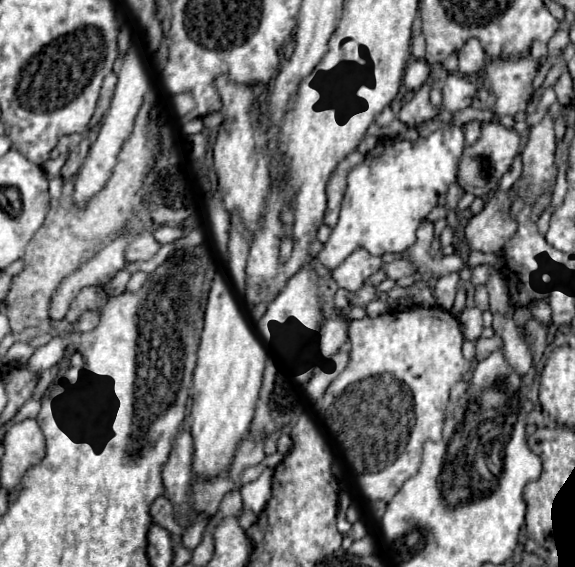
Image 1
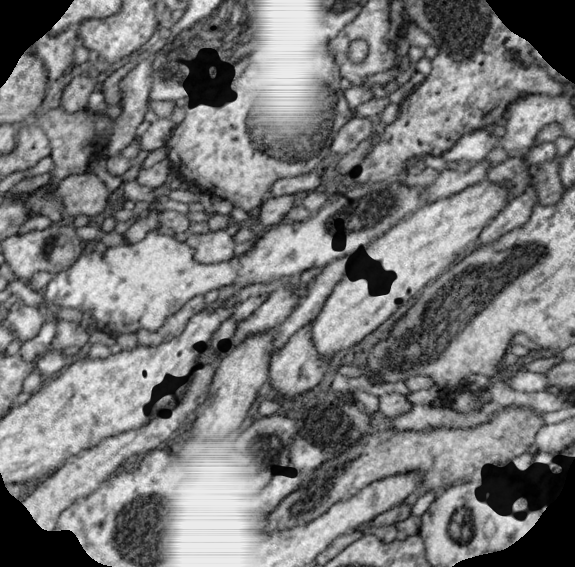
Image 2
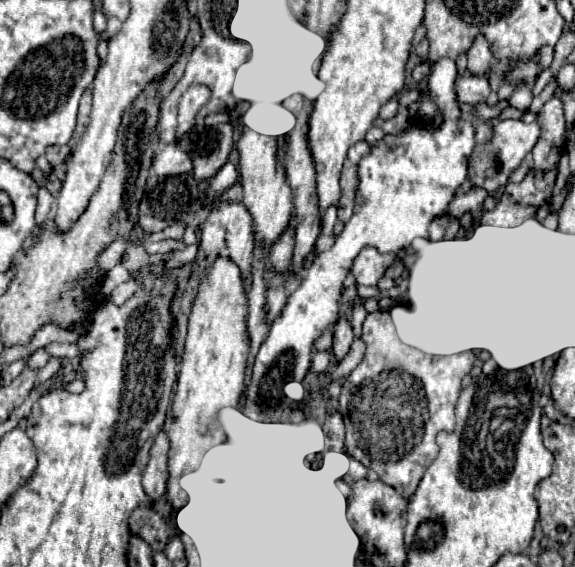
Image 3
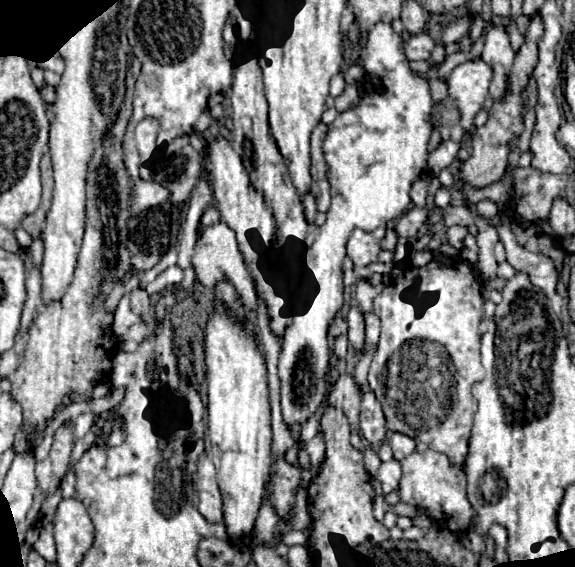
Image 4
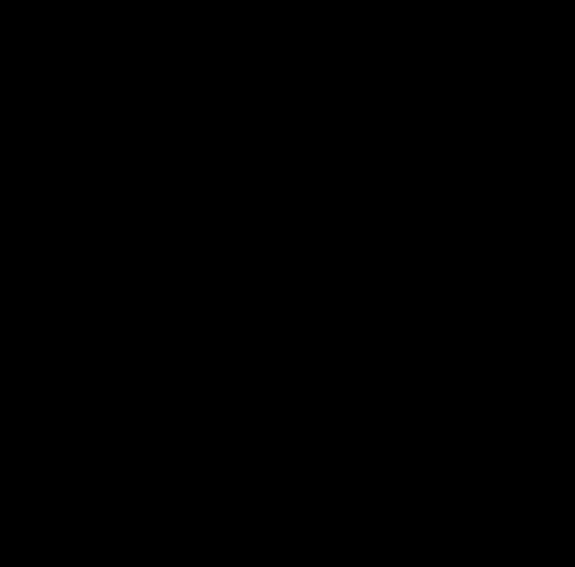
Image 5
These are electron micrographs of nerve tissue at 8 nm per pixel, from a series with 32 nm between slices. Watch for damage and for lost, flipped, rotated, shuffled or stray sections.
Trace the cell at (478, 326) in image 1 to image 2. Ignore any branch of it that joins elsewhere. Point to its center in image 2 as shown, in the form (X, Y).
(154, 137)

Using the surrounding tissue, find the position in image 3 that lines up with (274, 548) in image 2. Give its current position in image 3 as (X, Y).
(131, 70)

